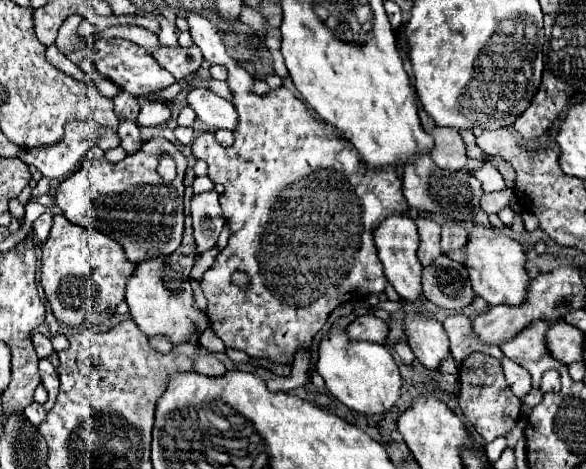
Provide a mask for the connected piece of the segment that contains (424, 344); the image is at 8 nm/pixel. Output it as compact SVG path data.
M412 312L404 316L402 326L406 332L406 342L416 354L418 362L430 370L438 370L442 358L450 356L448 336L442 328L442 322L438 322L434 316Z

